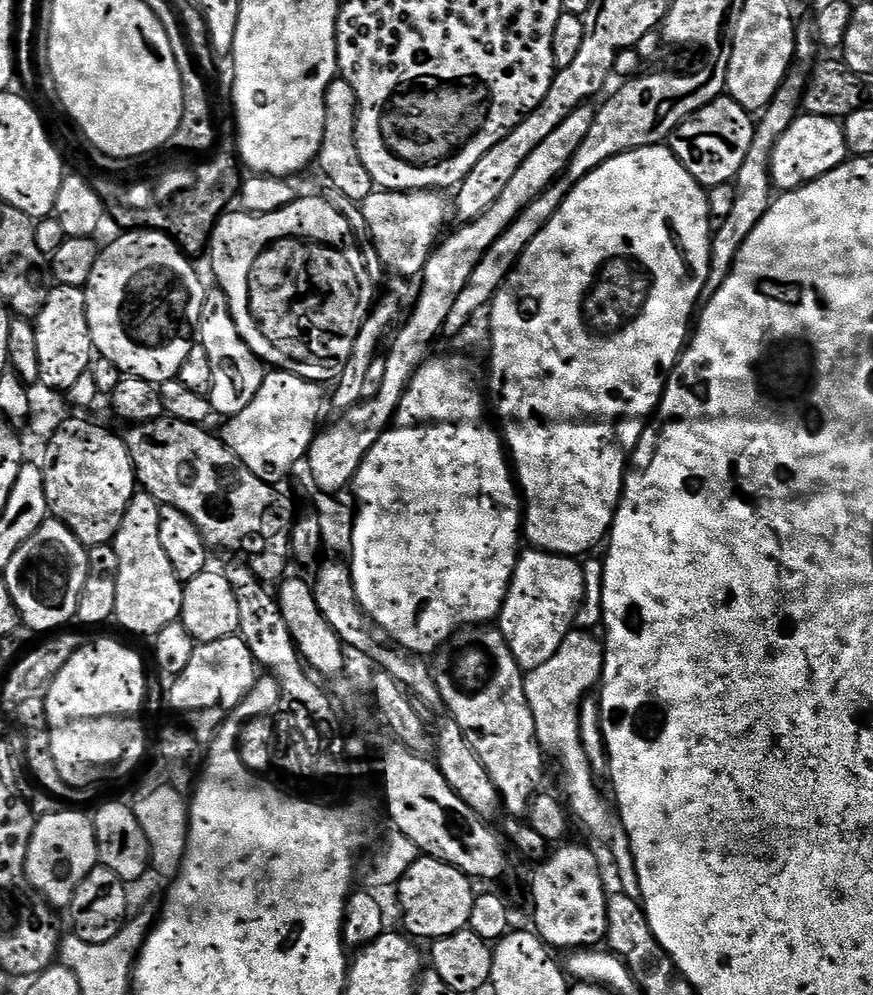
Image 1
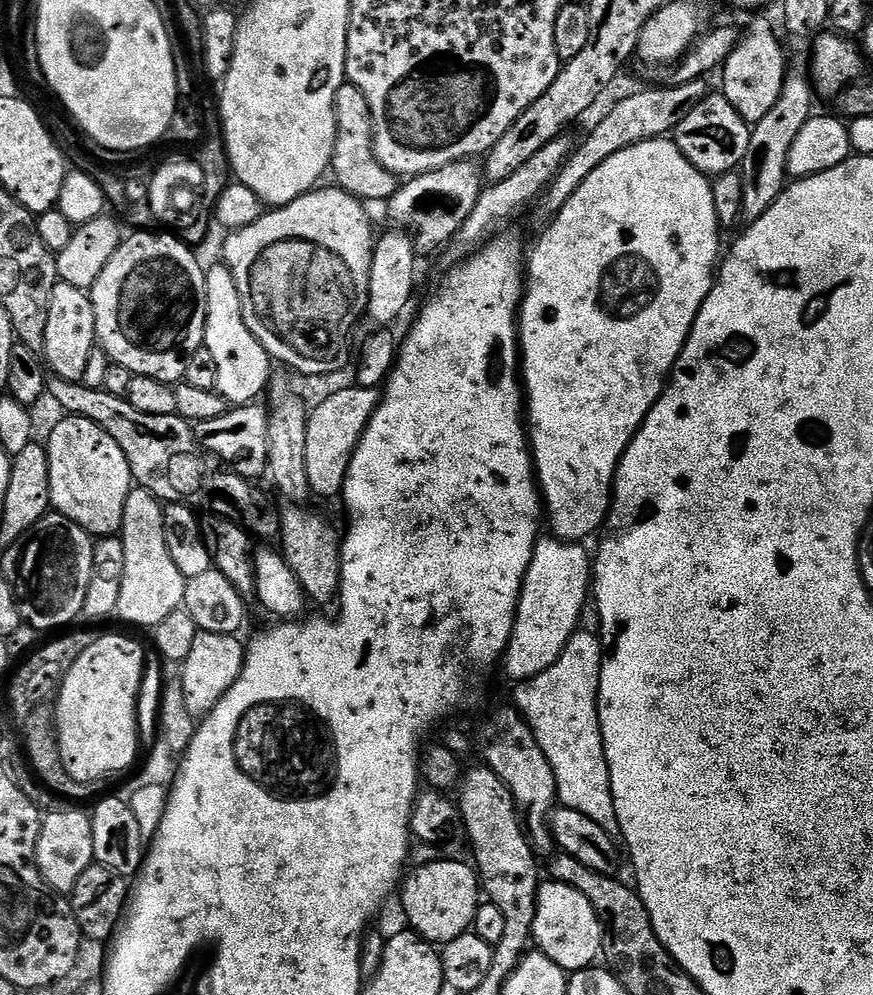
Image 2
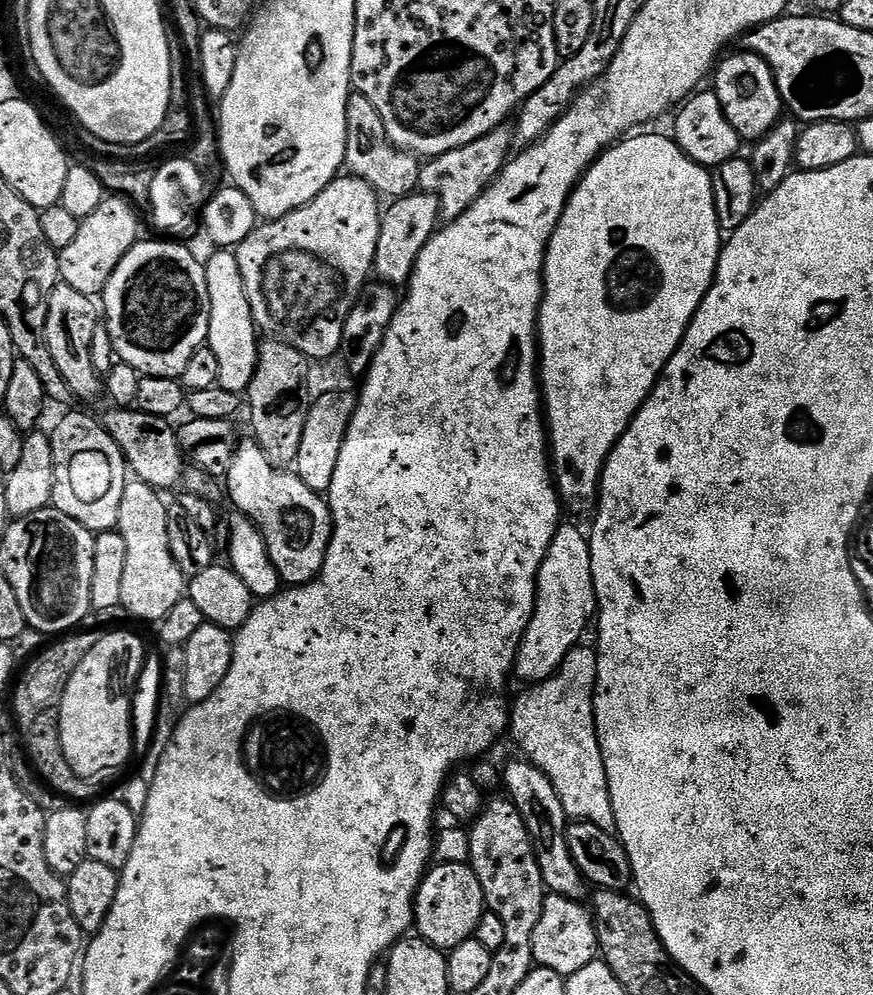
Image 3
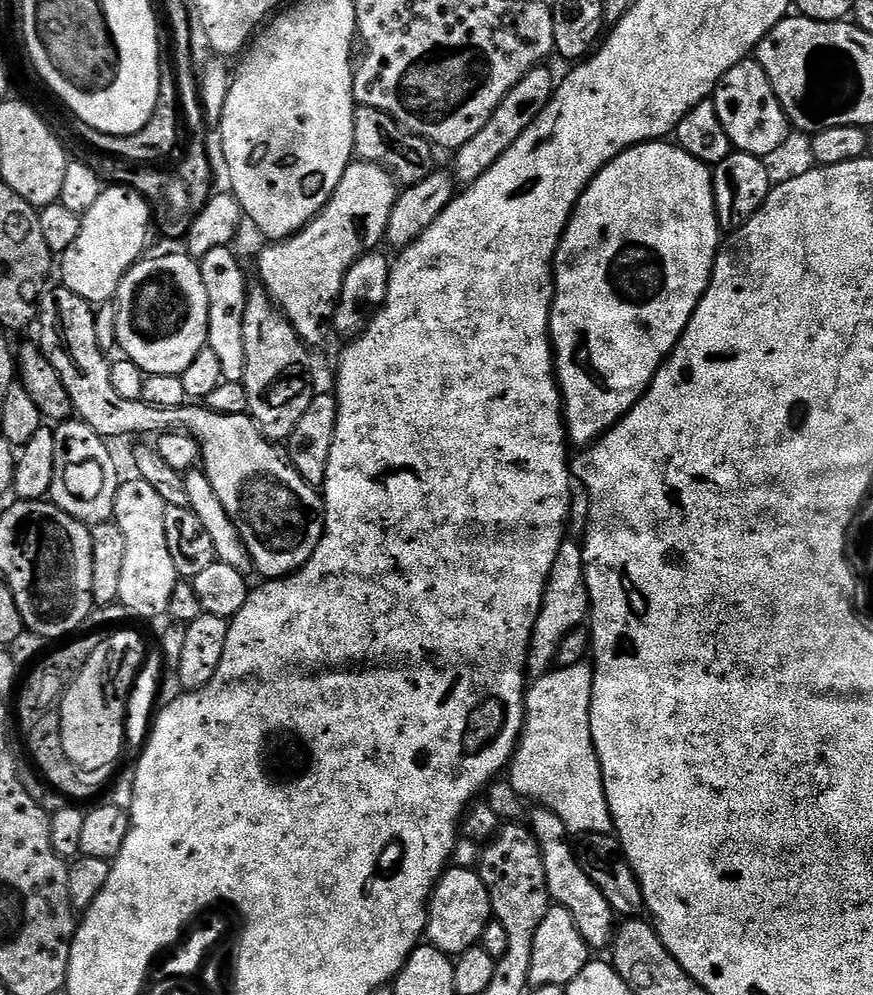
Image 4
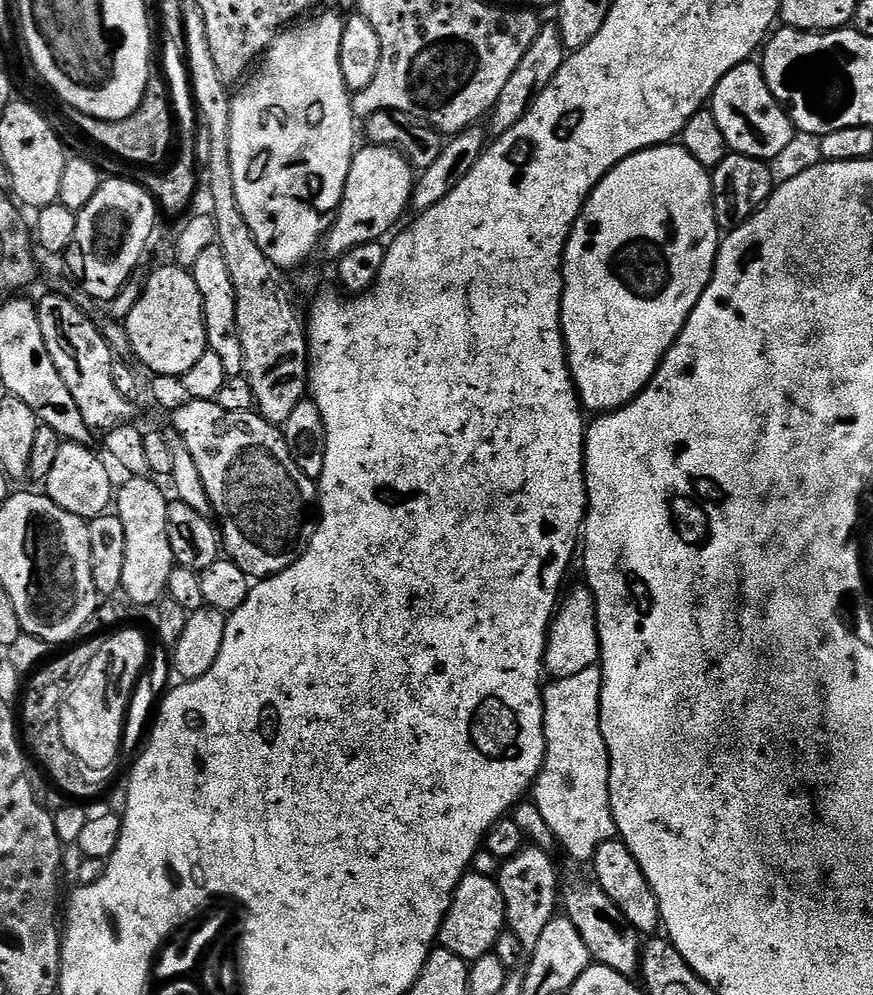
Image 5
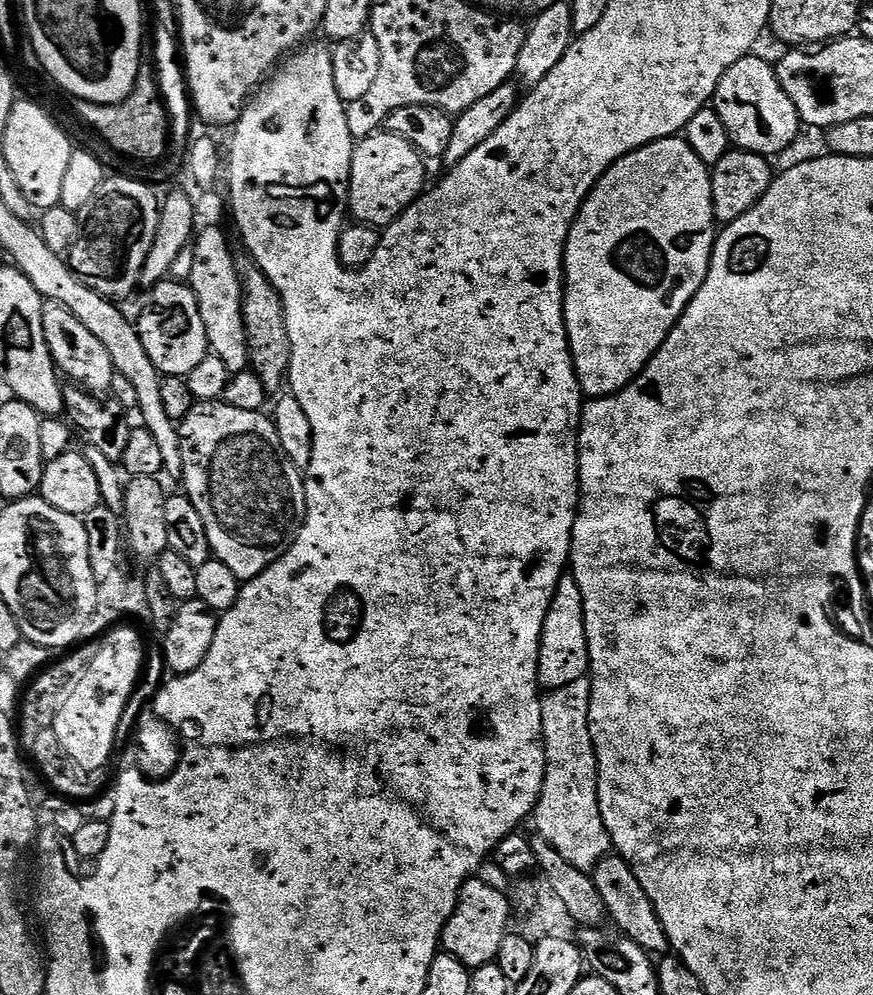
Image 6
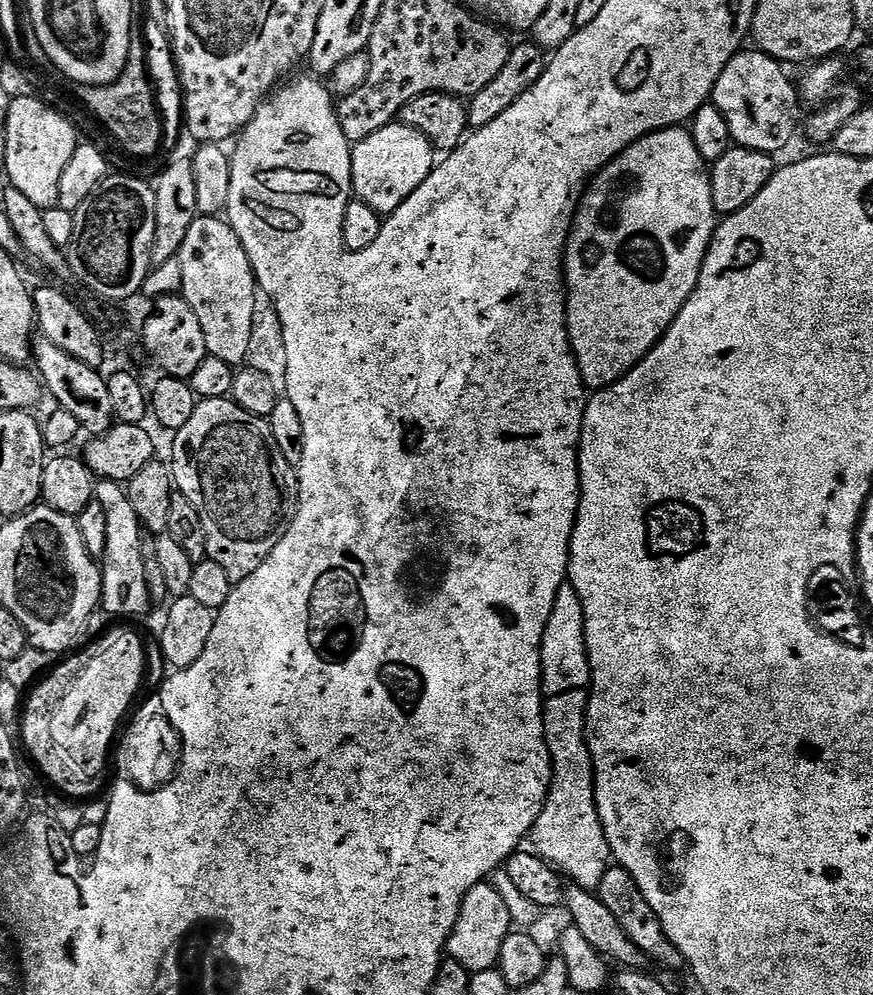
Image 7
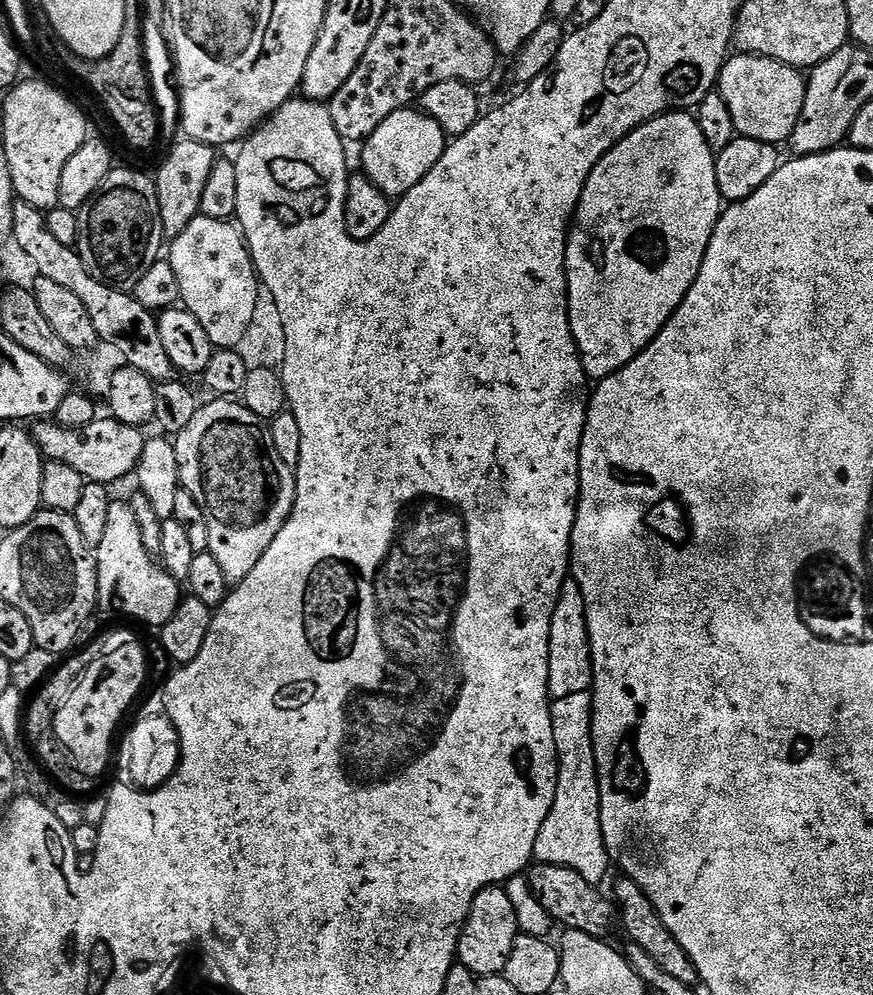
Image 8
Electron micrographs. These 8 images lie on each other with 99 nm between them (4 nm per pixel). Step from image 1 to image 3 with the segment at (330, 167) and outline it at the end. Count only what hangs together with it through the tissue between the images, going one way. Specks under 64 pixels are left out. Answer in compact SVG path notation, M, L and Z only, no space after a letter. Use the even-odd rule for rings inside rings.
M359 94L349 95L346 106L346 158L344 159L347 175L357 176L359 180L370 185L381 197L400 200L403 196L410 196L419 189L421 167L421 157L415 156L412 152L403 152L401 148L390 142L390 134L386 134L386 126L382 122L378 110L374 110L370 98Z

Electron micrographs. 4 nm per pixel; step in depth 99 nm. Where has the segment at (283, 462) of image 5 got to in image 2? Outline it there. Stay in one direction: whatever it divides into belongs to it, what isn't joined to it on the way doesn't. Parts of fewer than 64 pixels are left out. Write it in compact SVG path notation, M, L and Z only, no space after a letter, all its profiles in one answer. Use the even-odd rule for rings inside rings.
M288 504L287 506L284 506L284 509L281 507L278 513L280 515L280 535L278 537L278 543L280 543L280 545L278 545L278 548L279 548L279 551L282 553L286 563L288 563L289 566L291 566L291 568L294 570L294 574L298 578L298 582L300 583L301 586L303 586L305 597L307 597L307 599L311 601L311 603L313 600L313 602L316 604L335 605L337 603L338 597L340 594L340 566L339 566L339 563L337 563L338 556L337 556L337 553L334 551L334 544L332 548L332 532L330 529L328 529L327 522L324 521L323 518L320 517L319 514L316 513L314 509L312 509L312 506Z

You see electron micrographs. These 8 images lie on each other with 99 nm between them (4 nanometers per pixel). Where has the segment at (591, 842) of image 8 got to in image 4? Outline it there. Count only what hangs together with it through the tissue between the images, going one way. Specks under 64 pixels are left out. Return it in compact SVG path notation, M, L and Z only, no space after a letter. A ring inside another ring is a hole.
M581 662L574 666L553 667L544 676L537 676L527 685L524 694L524 729L520 732L520 740L516 743L516 752L512 755L510 767L507 769L506 777L512 783L512 788L520 796L529 796L539 807L549 808L562 820L562 826L573 837L593 836L594 834L609 834L613 831L612 815L610 806L606 802L606 790L604 789L604 779L602 778L602 766L598 762L598 754L594 746L594 738L590 734L590 702L592 701L592 691L594 690L594 668L591 663Z

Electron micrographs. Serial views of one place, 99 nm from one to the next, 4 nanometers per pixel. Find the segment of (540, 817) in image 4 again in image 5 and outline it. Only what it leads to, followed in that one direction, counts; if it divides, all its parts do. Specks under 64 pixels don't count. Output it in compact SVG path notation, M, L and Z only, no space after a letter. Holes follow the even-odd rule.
M572 880L562 888L562 912L570 922L574 922L574 930L582 934L582 942L586 942L586 950L590 950L593 961L602 966L610 966L618 974L629 978L637 975L642 955L642 940L636 929L624 923L618 906L606 898L604 891L595 882L588 884L584 880Z

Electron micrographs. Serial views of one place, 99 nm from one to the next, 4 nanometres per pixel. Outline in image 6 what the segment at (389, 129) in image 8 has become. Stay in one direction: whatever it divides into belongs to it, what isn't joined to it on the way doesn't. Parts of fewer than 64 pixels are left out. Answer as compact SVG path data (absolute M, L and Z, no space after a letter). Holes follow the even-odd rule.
M381 130L367 136L355 145L352 152L352 169L348 172L348 204L357 221L381 230L393 224L404 209L419 200L425 191L425 157L406 138Z

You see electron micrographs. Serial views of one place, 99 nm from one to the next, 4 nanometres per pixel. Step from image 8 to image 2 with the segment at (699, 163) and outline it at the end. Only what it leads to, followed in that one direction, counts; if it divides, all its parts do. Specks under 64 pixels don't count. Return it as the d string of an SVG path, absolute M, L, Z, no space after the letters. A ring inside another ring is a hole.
M672 138L638 142L606 158L600 170L576 191L576 195L570 198L566 206L562 206L559 214L553 216L545 228L548 229L541 234L540 241L533 246L532 252L530 248L530 255L526 260L526 287L518 317L522 391L526 397L526 431L536 479L546 505L546 520L547 523L548 520L552 523L551 535L559 540L584 542L591 532L599 533L607 521L608 510L612 507L612 483L616 481L616 468L620 465L622 454L630 446L646 414L650 414L650 410L664 393L664 386L668 383L676 359L680 357L680 351L688 341L698 310L710 294L718 272L718 261L722 256L722 229L714 214L714 194L709 177L699 172L684 157Z

